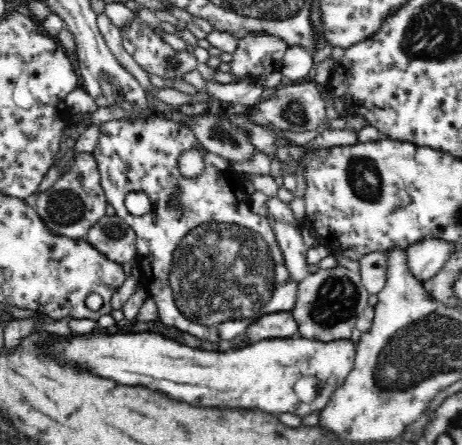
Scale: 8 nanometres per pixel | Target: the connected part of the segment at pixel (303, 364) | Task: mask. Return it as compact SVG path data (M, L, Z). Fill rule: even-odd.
M105 331L79 335L75 339L73 348L69 348L69 352L73 352L73 360L85 360L85 364L93 364L93 368L97 368L96 372L101 372L101 376L113 376L115 380L125 380L125 384L153 384L153 388L165 388L169 396L189 400L191 404L241 404L243 408L263 408L273 413L291 412L301 418L326 407L332 394L345 382L356 358L356 346L350 340L325 344L301 336L257 341L251 348L223 354L191 348L153 333L134 335ZM307 375L320 379L320 391L312 402L301 401L293 389L295 382Z

